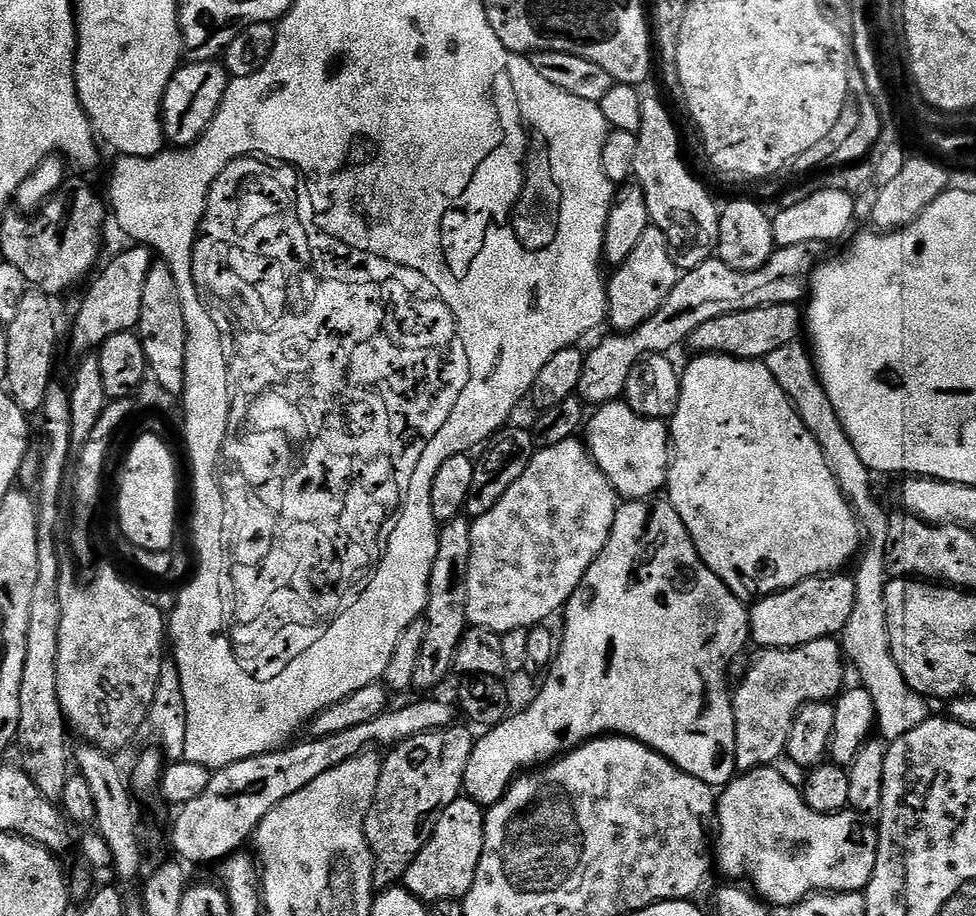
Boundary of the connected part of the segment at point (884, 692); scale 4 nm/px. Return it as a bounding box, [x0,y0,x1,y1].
[764,341,930,742]

